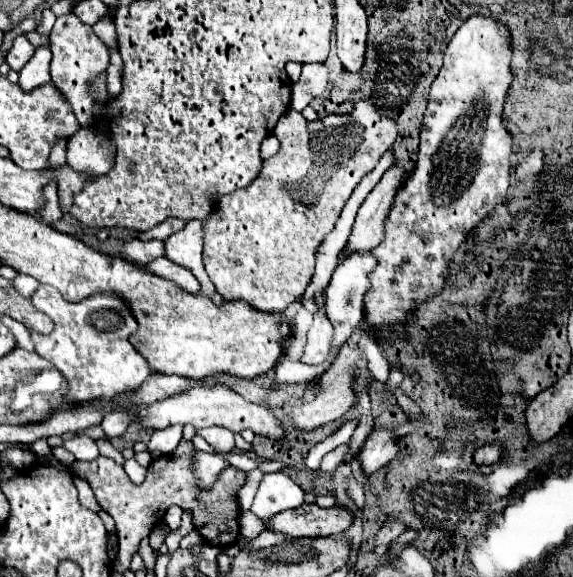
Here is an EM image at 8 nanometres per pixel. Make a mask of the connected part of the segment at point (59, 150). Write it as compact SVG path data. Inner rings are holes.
M59 140L57 144L53 144L51 154L49 154L49 166L47 168L65 166L65 150L67 150L67 142L65 140Z

